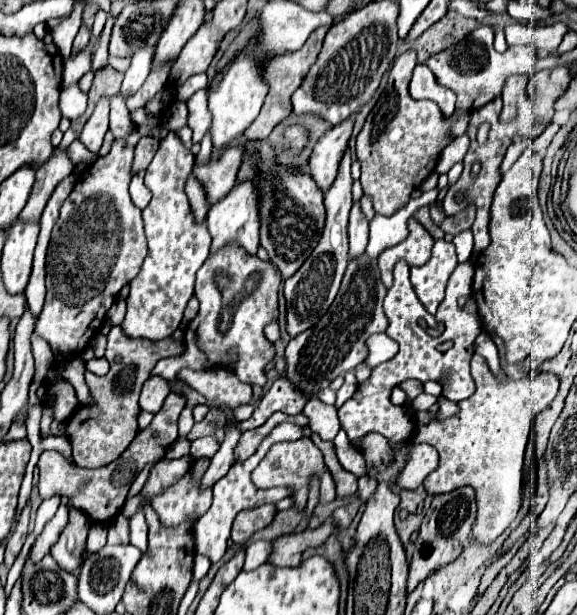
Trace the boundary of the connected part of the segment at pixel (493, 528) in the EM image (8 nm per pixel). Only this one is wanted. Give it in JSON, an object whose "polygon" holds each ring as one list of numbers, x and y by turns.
{"polygon":[[480,354,472,356,472,378,476,392,462,400,460,412,452,418,418,426,412,442,426,442,440,454,438,468,424,480,430,495,444,494,472,486,476,492,476,522,472,526,472,542,492,544,516,518,524,492,524,456,530,436,530,424,558,394,560,380,552,372,534,370,520,380,496,378]]}

